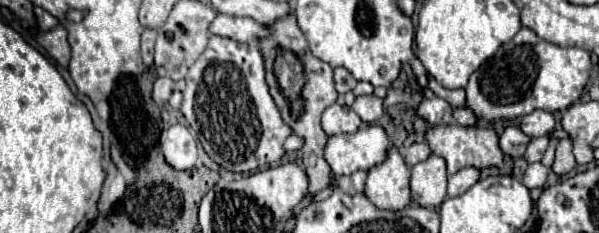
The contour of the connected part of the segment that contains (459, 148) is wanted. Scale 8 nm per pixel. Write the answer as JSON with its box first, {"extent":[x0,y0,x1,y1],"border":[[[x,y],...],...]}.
{"extent":[426,125,504,173],"border":[[[438,125],[432,127],[426,133],[426,141],[432,149],[434,155],[440,155],[448,163],[448,173],[456,173],[464,167],[476,167],[476,169],[486,169],[486,167],[502,167],[504,155],[498,145],[498,133],[492,127],[464,127],[464,125]]]}

